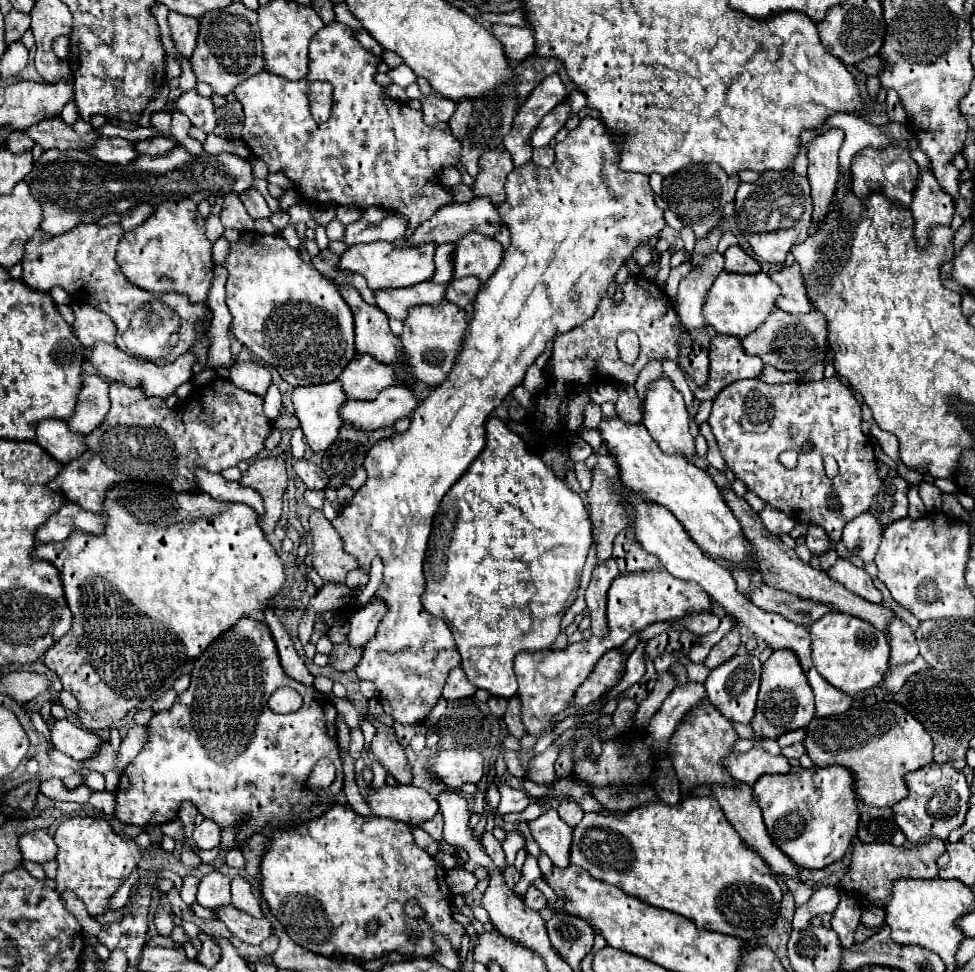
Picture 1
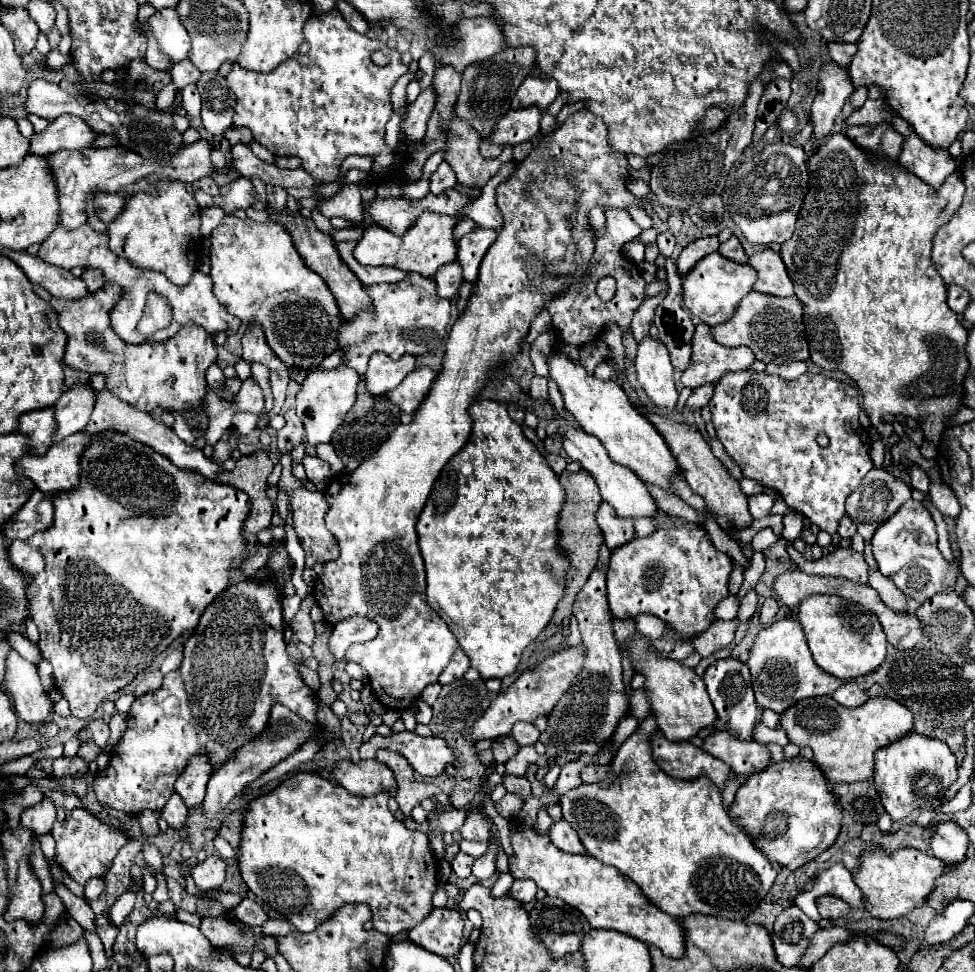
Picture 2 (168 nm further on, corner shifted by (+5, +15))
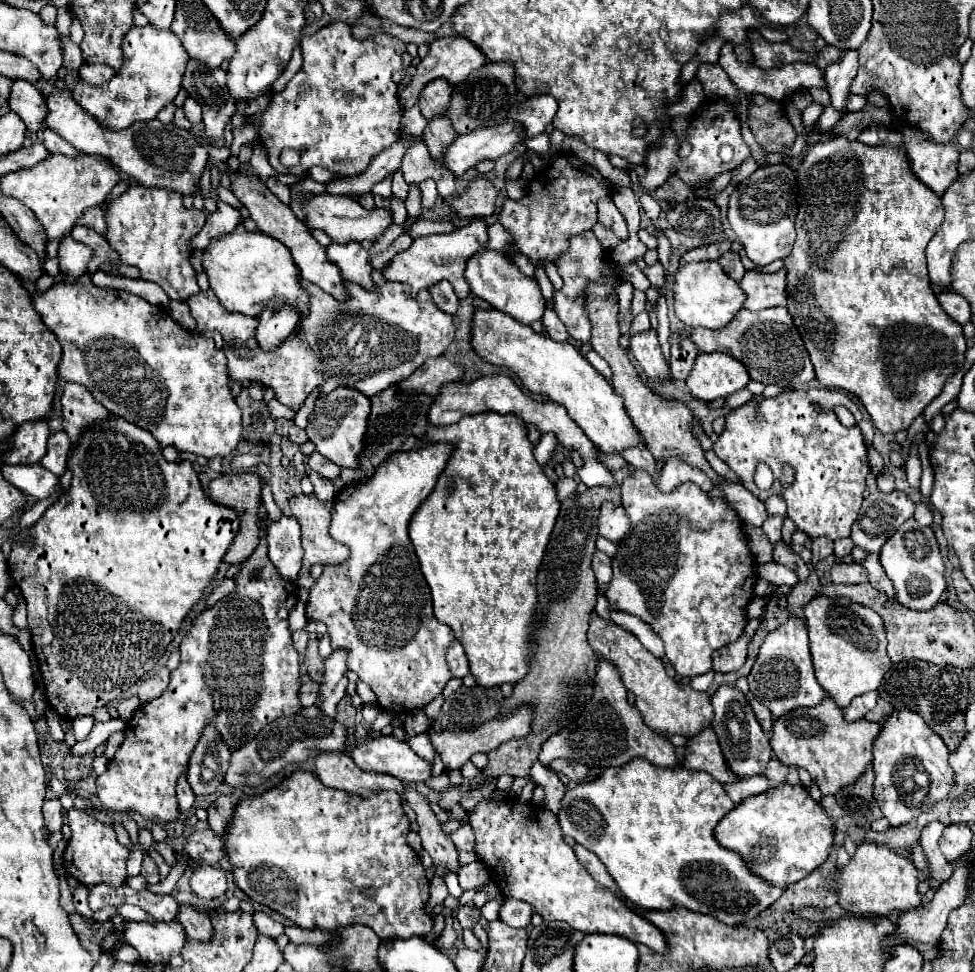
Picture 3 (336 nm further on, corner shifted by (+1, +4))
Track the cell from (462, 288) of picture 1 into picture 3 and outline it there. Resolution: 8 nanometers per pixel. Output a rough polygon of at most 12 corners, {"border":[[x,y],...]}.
{"border":[[448,281],[430,287],[432,301],[450,315],[456,313],[458,297]]}

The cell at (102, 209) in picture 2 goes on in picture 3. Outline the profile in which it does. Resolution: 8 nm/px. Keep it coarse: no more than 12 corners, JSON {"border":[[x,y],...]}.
{"border":[[90,207],[76,225],[90,227],[100,235],[106,233],[104,209]]}

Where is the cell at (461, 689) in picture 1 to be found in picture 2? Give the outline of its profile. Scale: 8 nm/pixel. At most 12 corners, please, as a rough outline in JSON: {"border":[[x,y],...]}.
{"border":[[458,648],[440,674],[442,686],[462,678],[470,668],[468,656]]}

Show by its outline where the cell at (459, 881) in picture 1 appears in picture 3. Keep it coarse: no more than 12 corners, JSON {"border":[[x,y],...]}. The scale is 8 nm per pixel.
{"border":[[482,861],[460,867],[458,881],[464,891],[490,883]]}

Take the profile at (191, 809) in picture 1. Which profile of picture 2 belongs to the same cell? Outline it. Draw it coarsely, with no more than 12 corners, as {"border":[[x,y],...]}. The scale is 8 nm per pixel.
{"border":[[204,756],[190,760],[174,788],[184,804],[204,800],[212,766]]}

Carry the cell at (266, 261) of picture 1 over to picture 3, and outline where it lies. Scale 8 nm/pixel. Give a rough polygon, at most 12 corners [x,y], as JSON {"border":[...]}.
{"border":[[244,225],[202,267],[226,311],[260,315],[306,291],[290,251]]}

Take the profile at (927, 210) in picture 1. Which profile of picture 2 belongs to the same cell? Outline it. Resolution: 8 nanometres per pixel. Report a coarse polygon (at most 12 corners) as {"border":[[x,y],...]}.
{"border":[[916,134],[898,160],[908,172],[940,190],[956,164],[946,150]]}

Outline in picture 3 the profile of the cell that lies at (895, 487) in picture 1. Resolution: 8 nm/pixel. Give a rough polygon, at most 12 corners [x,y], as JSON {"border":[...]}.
{"border":[[868,481],[850,539],[880,553],[914,501],[902,491],[882,493]]}

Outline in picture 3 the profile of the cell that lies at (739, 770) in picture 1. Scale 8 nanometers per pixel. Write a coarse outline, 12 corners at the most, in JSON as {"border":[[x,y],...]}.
{"border":[[710,727],[686,743],[682,767],[720,783],[738,781],[726,767]]}

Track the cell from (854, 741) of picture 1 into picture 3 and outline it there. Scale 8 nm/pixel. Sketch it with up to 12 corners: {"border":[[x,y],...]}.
{"border":[[826,697],[774,719],[772,751],[822,795],[872,761],[880,723]]}

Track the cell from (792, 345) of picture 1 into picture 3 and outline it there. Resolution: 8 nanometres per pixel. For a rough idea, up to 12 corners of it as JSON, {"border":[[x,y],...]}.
{"border":[[786,307],[740,309],[692,329],[700,353],[726,353],[750,379],[794,389],[814,379]]}

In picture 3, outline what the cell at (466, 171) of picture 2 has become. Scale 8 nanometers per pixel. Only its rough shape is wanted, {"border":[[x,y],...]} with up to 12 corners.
{"border":[[434,117],[422,135],[438,161],[458,135],[446,117]]}

